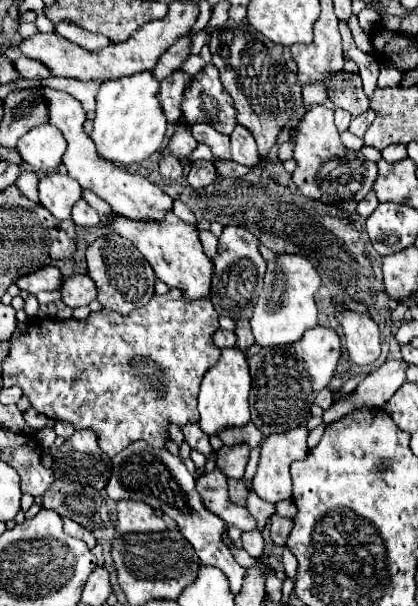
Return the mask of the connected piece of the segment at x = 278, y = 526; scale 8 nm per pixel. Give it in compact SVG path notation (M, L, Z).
M272 515L272 527L270 527L270 537L276 545L286 545L286 539L292 531L292 521L290 519L284 519L284 517L278 517L278 515Z

